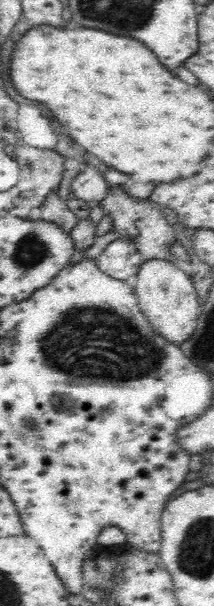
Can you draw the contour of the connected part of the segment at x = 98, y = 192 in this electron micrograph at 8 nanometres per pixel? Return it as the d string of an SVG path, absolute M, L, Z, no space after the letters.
M90 167L90 169L75 172L69 180L67 189L70 195L88 203L95 205L106 199L111 185L104 180L103 173L98 167Z

